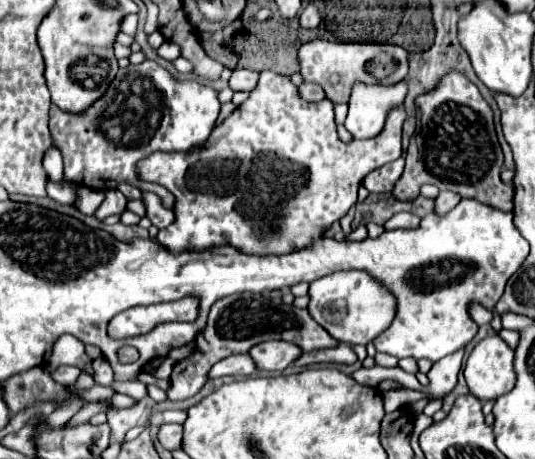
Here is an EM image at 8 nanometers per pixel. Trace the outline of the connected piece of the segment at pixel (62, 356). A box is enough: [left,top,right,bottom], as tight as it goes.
[46,335,93,377]

